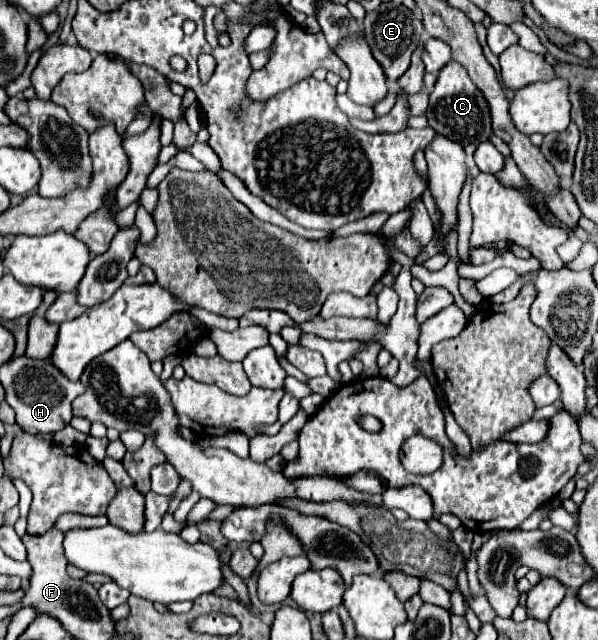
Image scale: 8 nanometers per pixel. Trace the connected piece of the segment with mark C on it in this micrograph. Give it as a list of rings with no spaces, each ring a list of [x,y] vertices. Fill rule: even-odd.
[[[451,60],[451,62],[447,62],[445,68],[441,68],[435,88],[431,92],[427,120],[435,132],[439,132],[463,146],[467,146],[471,142],[479,144],[483,140],[489,140],[489,134],[491,134],[489,106],[485,102],[483,94],[479,92],[479,88],[467,76],[467,70],[459,62]]]

